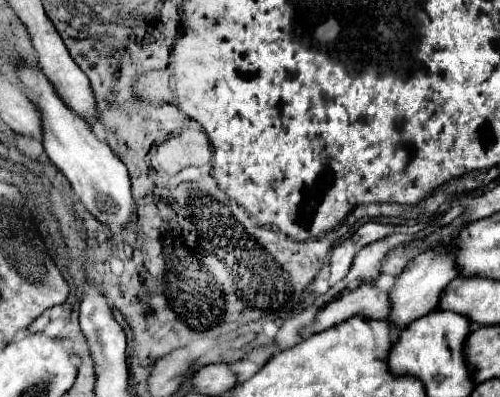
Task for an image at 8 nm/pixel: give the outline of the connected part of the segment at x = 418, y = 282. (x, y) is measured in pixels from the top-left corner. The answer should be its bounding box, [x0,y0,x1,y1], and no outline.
[388,249,458,329]

